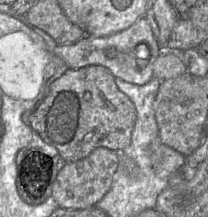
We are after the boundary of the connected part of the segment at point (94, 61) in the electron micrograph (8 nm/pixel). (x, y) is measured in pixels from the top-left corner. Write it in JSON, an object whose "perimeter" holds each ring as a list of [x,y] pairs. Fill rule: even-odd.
{"perimeter":[[[145,17],[139,18],[130,27],[107,37],[85,38],[68,45],[57,45],[54,54],[59,56],[64,63],[71,69],[79,69],[90,65],[101,65],[107,68],[115,78],[119,78],[128,83],[143,85],[153,77],[153,65],[157,57],[163,52],[163,48],[157,43],[151,26]],[[139,44],[146,44],[149,49],[147,67],[140,71],[138,68],[137,53],[132,53],[133,49]]]}

